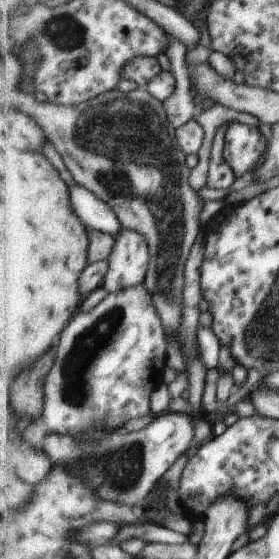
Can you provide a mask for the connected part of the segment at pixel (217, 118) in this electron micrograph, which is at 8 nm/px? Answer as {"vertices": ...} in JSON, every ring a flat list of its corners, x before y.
{"vertices":[[216,104,208,110,199,110,196,118,202,122,205,126,207,137,205,140,205,146,201,152,201,158,212,156,212,146,214,146,214,138,218,134,218,130,224,126,224,124,235,122,241,122,242,124,248,124,250,126,259,127,261,124,260,118,256,118,254,114,244,114,234,110,232,107,227,107,223,104]]}

